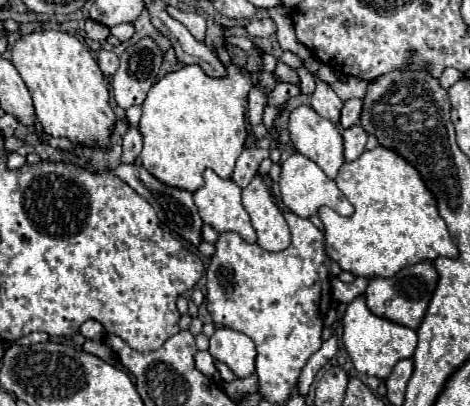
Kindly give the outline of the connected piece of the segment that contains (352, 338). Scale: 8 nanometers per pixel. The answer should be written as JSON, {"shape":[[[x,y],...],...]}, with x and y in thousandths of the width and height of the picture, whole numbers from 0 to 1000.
{"shape":[[[764,727],[755,732],[755,741],[738,751],[738,766],[730,776],[730,850],[760,914],[798,924],[806,933],[823,933],[845,889],[870,884],[879,874],[887,850],[887,820],[862,800],[794,776],[781,761],[777,727]]]}

